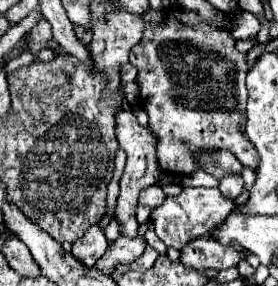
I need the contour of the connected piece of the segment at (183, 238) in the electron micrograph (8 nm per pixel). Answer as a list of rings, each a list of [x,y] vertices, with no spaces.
[[[182,188],[178,196],[168,196],[162,206],[152,210],[154,232],[168,248],[182,250],[190,240],[206,236],[214,226],[224,222],[232,208],[236,208],[236,204],[224,198],[218,188]]]

